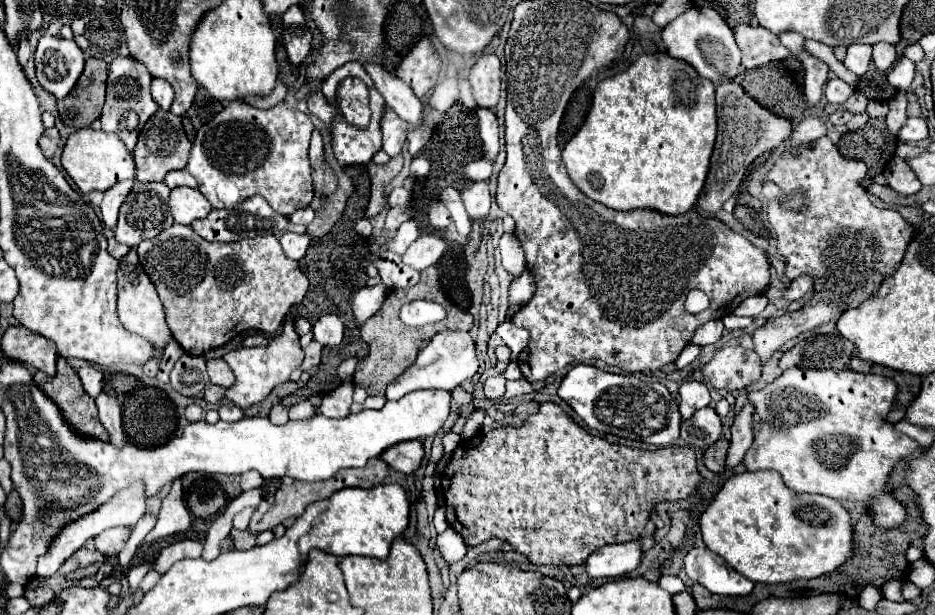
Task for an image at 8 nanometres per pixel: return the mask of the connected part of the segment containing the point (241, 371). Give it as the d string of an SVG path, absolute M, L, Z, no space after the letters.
M287 316L283 330L273 336L271 344L267 346L253 346L253 348L237 348L233 352L227 352L223 360L229 364L229 368L235 374L235 384L227 390L225 398L231 400L239 408L249 408L261 400L279 384L287 382L291 372L301 366L303 362L303 348L299 344L299 334L295 332L295 318Z

